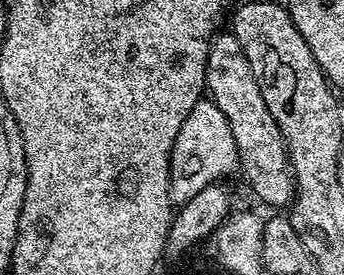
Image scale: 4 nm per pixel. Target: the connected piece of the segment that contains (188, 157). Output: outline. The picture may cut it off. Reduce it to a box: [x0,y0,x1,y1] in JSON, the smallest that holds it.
[169,100,238,204]

